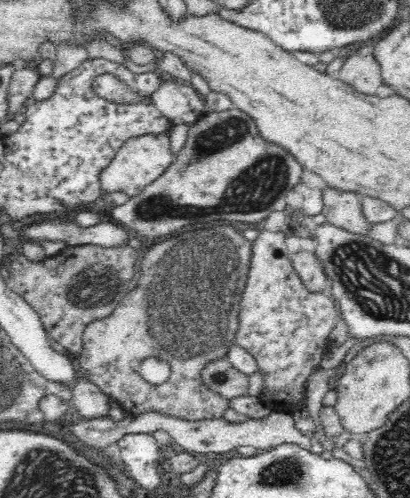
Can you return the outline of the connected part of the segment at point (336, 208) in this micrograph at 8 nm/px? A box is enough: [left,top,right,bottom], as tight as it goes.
[318,182,372,234]

